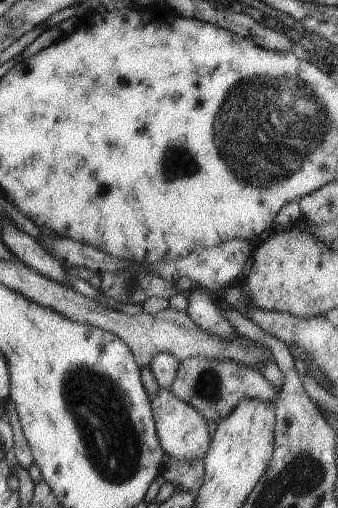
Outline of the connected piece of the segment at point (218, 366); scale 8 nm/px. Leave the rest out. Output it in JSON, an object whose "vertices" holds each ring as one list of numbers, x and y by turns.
{"vertices":[[193,355,181,360,170,389,177,399,191,405,203,420,211,420,216,424,227,417,239,401,257,399,257,401,273,402,280,390,251,367,237,365,235,361,211,359,207,355]]}

